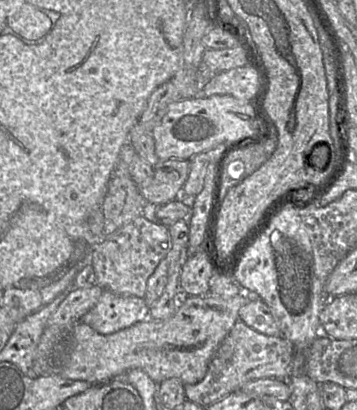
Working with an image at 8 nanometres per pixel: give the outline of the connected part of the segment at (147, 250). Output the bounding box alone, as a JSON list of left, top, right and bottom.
[91,215,170,298]

